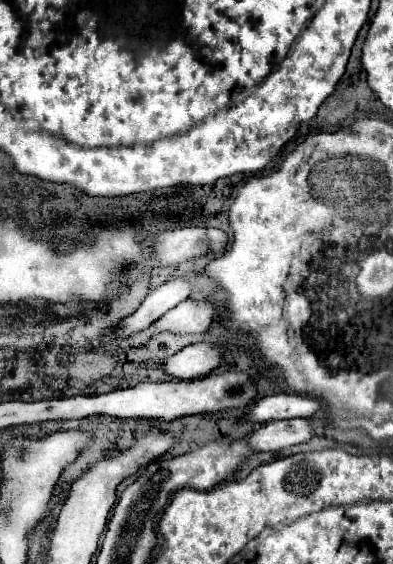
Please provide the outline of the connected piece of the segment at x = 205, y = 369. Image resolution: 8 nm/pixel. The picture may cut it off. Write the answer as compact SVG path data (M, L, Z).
M192 344L182 348L178 354L168 356L160 366L162 370L178 380L194 380L208 376L222 360L222 348L212 344Z

